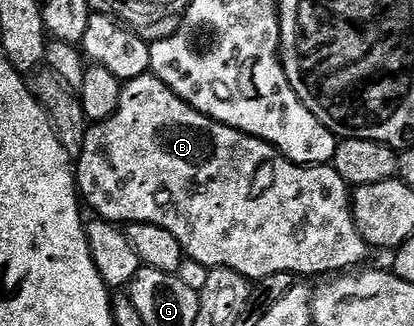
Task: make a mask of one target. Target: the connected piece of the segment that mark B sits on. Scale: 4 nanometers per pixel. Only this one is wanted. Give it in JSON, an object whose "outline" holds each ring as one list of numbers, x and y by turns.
{"outline":[[153,72,140,75,136,79,125,82,122,87,122,94,120,95,120,107,116,107,116,111,110,116,107,121,99,121,91,124,86,131,86,138,84,139,84,147,82,153,76,158,76,184,81,197,81,200,85,202,87,206,91,205,95,209,97,216,104,221,113,221,115,223,129,223,135,221,136,223,156,223,156,227,164,227,164,231,168,231,172,235,176,235,176,240,180,243,183,254,189,260,196,263,204,263,204,267,208,270,211,269,231,269,236,271,240,275,247,277,251,283,264,279,268,275,280,275,281,273,293,273,295,275,301,275,303,273,306,277,314,277,317,273,334,273,330,275,338,275,343,271,354,271,359,268,358,265,366,257,368,252,368,246,366,241,360,235,360,231,356,227,354,222,354,216,350,210,350,198,352,196,351,186,347,185,344,179,340,179,340,175,334,169,333,164,329,165,297,165,294,161,289,161,286,157,283,157,273,145,268,144,266,141,262,141,259,137,253,137,251,133,245,133,239,129,233,129,231,125,225,125,219,121,213,121,210,117,206,117,200,111,196,111,192,108,187,101,180,99,180,95,176,95,168,86,160,80,160,78,154,76]]}

